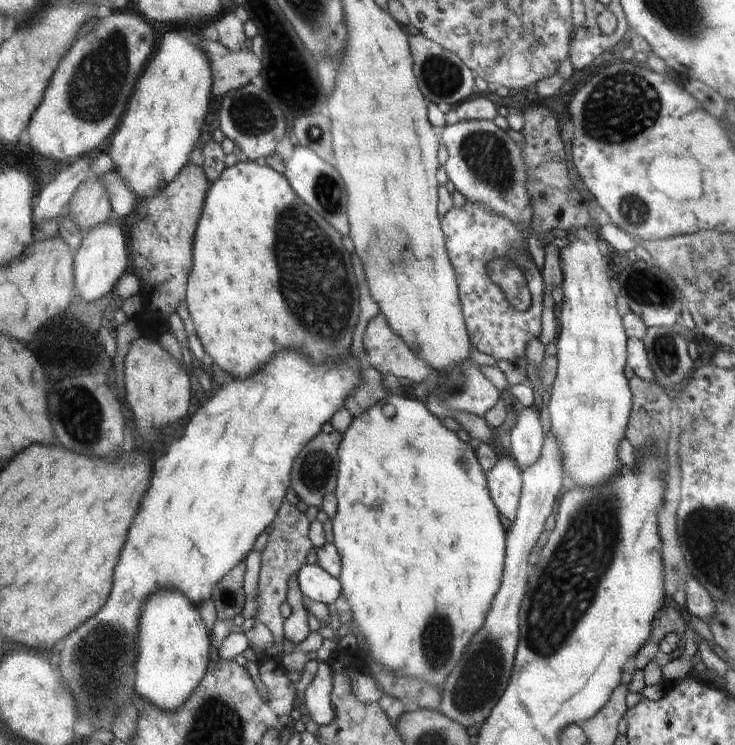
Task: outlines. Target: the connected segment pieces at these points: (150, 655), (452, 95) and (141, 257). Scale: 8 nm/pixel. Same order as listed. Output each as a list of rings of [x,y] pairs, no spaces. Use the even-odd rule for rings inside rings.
[[[164,588],[148,598],[140,624],[140,660],[138,692],[166,712],[176,712],[200,688],[212,666],[210,630],[202,618],[200,606],[184,592]]]
[[[422,33],[412,35],[410,39],[412,56],[415,56],[416,76],[420,76],[420,88],[424,88],[424,96],[428,96],[428,100],[449,109],[472,96],[474,76],[459,56],[444,48],[443,45],[439,45],[436,41],[430,40]]]
[[[190,163],[174,182],[162,187],[158,196],[146,201],[146,217],[129,226],[134,270],[142,280],[142,304],[156,304],[160,310],[166,304],[164,296],[172,296],[172,304],[188,302],[186,286],[194,266],[194,240],[211,185],[206,169]]]

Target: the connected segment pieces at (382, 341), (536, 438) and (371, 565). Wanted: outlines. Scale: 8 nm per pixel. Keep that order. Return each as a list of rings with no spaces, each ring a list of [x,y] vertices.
[[[382,314],[368,322],[363,345],[368,356],[366,362],[382,375],[392,374],[411,384],[424,382],[433,375],[432,368],[422,358],[418,358],[400,336],[392,332]]]
[[[524,408],[510,431],[510,450],[508,453],[525,469],[538,462],[543,444],[543,426],[539,412],[534,408]]]
[[[392,392],[392,394],[388,394],[386,398],[383,398],[378,402],[378,404],[374,404],[372,408],[368,408],[364,414],[360,414],[360,416],[353,416],[352,423],[348,426],[348,429],[344,434],[341,435],[340,446],[338,446],[338,476],[336,479],[336,504],[337,511],[332,518],[332,530],[333,530],[333,544],[339,549],[339,554],[342,557],[342,565],[343,570],[342,574],[338,576],[338,580],[342,585],[342,592],[344,597],[346,598],[350,610],[352,612],[352,620],[356,624],[359,632],[363,636],[364,642],[366,643],[369,652],[364,651],[364,660],[368,659],[370,662],[378,662],[384,668],[392,674],[396,674],[397,676],[410,676],[410,678],[422,678],[424,682],[428,682],[430,686],[436,686],[440,692],[443,692],[443,686],[448,678],[452,675],[452,669],[456,666],[456,663],[460,660],[460,654],[463,655],[464,646],[466,644],[470,644],[472,640],[472,636],[476,634],[484,626],[484,614],[486,614],[486,610],[492,606],[492,600],[495,599],[496,592],[500,590],[500,586],[503,583],[503,572],[504,572],[504,536],[506,536],[506,530],[502,528],[502,524],[500,524],[500,514],[498,514],[498,508],[496,508],[496,504],[494,504],[494,498],[491,494],[488,494],[488,484],[487,484],[487,475],[483,471],[483,468],[480,468],[479,457],[476,456],[476,452],[474,452],[474,448],[470,446],[470,444],[464,444],[452,430],[449,430],[440,422],[439,418],[436,418],[428,408],[426,408],[425,403],[415,400],[414,397],[407,398],[404,397],[397,392]]]

